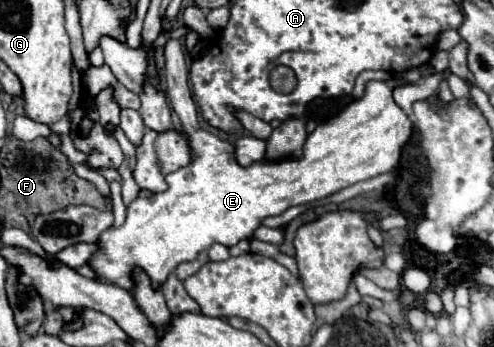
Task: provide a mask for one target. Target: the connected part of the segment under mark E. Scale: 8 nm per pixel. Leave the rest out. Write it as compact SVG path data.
M169 39L165 43L165 77L167 77L167 95L171 99L173 111L179 115L189 149L191 149L191 163L183 169L177 169L165 177L169 189L151 197L137 197L131 207L127 207L127 219L121 227L109 227L99 237L99 251L93 253L89 259L89 267L97 273L97 281L105 281L111 285L119 285L127 291L135 289L133 273L135 269L143 269L151 281L151 287L159 289L169 273L185 261L193 261L201 251L209 249L213 243L221 243L225 247L233 247L241 239L253 235L253 231L263 223L265 217L281 215L285 209L295 205L313 203L333 195L353 183L367 181L381 173L391 173L401 157L401 147L411 137L411 121L407 115L395 105L393 101L393 87L405 81L369 81L365 95L351 105L347 105L337 117L321 123L305 141L305 153L299 159L285 159L285 161L259 161L249 167L241 167L235 161L233 145L229 141L221 141L217 135L201 129L197 121L197 107L189 91L187 83L187 65L185 55L181 49L179 39Z

